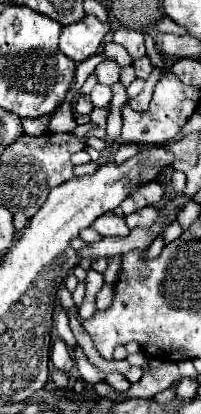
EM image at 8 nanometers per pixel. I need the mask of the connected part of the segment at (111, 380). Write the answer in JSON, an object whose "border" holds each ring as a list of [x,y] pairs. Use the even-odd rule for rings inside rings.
{"border":[[[106,374],[104,382],[110,384],[110,386],[112,386],[114,390],[118,390],[118,392],[124,392],[124,390],[130,386],[130,382],[126,380],[124,374]]]}

